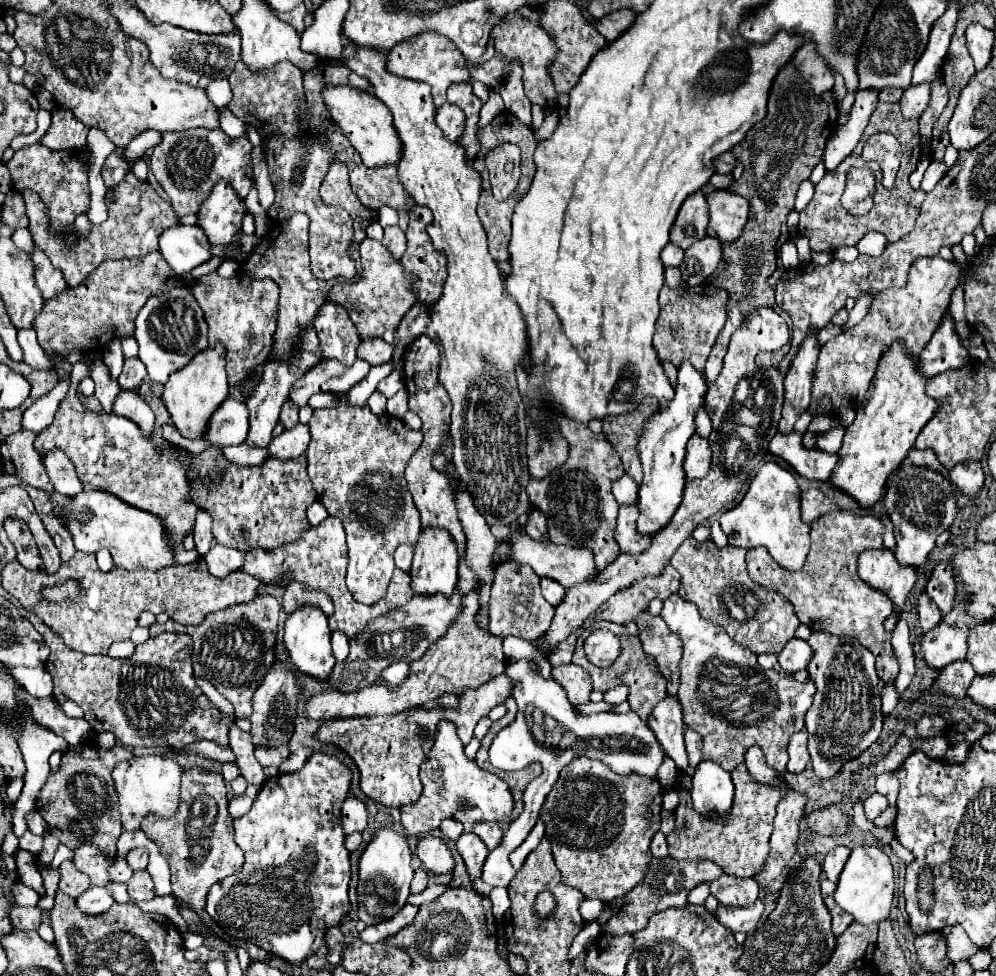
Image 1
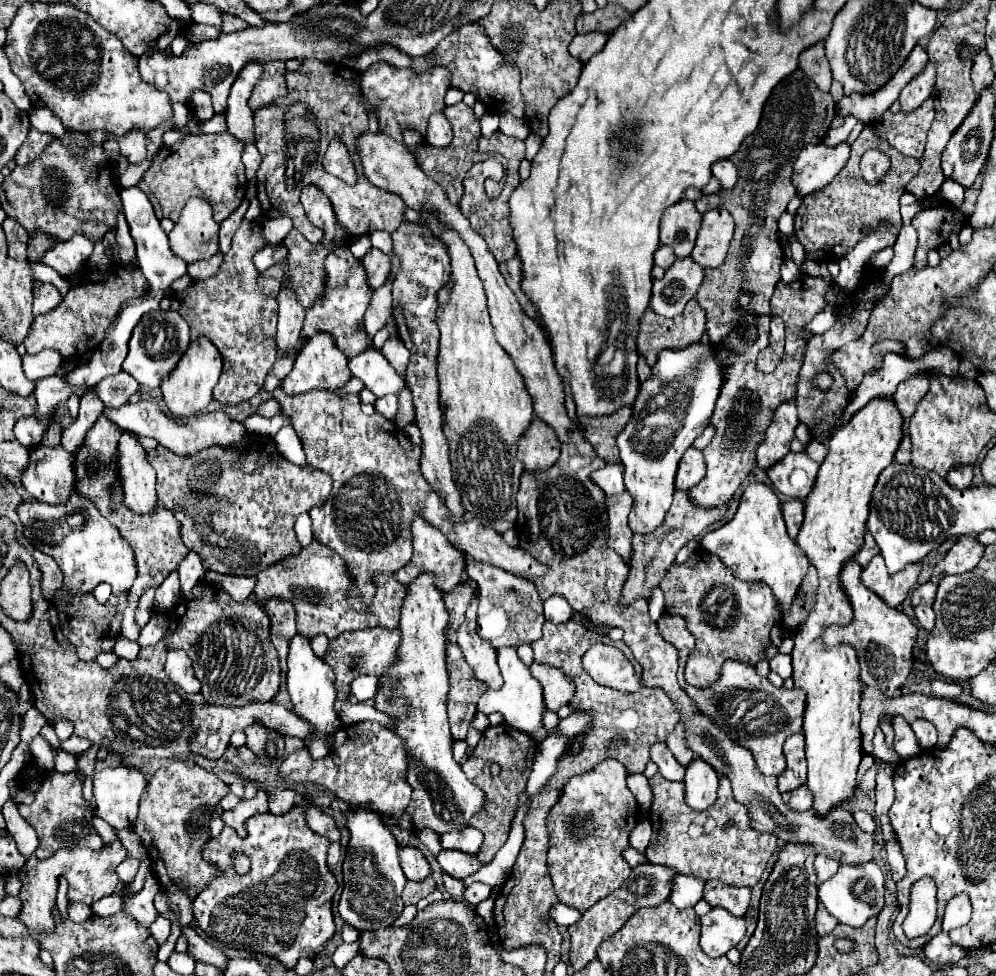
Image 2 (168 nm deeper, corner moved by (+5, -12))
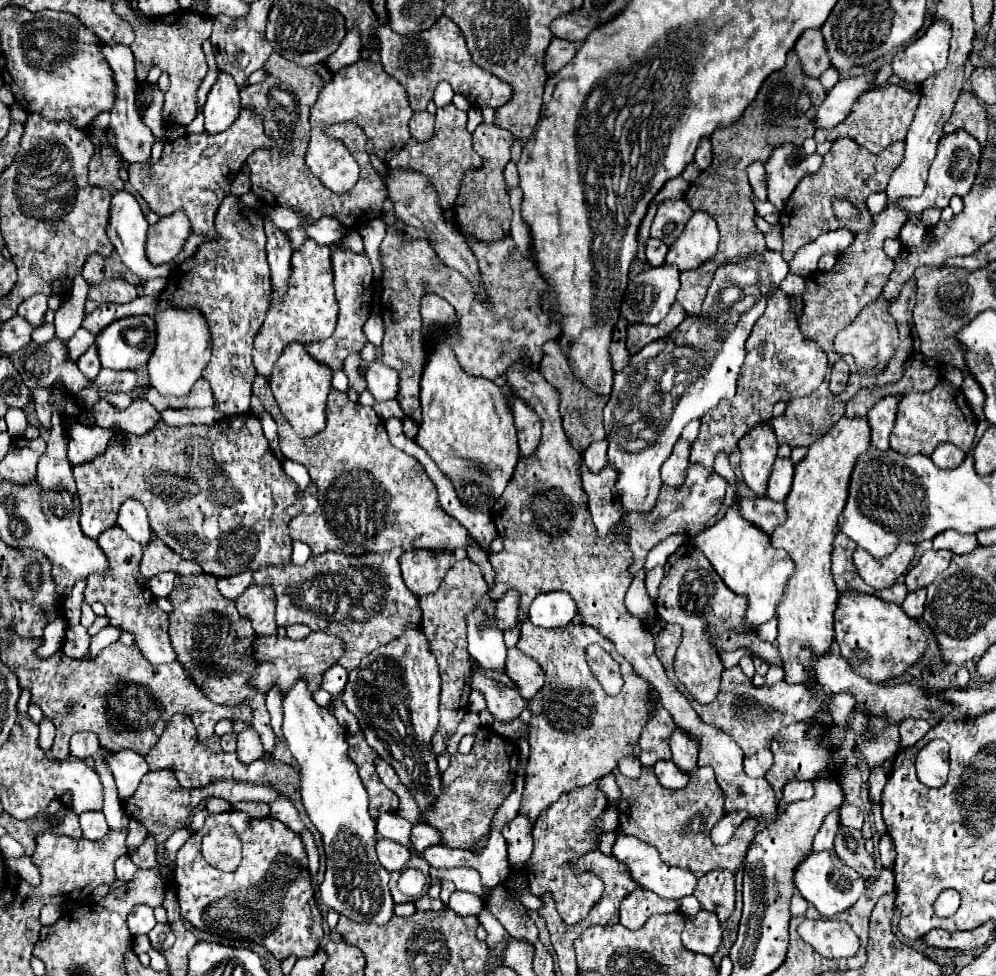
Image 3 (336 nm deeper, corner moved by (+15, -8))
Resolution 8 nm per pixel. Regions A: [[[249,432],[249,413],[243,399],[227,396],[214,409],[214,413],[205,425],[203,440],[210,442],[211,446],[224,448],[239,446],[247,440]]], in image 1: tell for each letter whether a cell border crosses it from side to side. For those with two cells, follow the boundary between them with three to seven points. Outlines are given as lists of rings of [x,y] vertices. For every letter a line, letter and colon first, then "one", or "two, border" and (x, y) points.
A: one

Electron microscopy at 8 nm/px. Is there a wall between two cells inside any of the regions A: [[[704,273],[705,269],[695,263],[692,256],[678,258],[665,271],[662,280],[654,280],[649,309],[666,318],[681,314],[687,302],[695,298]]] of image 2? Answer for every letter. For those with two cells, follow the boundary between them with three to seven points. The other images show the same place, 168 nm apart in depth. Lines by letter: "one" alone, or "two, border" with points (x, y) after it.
A: one

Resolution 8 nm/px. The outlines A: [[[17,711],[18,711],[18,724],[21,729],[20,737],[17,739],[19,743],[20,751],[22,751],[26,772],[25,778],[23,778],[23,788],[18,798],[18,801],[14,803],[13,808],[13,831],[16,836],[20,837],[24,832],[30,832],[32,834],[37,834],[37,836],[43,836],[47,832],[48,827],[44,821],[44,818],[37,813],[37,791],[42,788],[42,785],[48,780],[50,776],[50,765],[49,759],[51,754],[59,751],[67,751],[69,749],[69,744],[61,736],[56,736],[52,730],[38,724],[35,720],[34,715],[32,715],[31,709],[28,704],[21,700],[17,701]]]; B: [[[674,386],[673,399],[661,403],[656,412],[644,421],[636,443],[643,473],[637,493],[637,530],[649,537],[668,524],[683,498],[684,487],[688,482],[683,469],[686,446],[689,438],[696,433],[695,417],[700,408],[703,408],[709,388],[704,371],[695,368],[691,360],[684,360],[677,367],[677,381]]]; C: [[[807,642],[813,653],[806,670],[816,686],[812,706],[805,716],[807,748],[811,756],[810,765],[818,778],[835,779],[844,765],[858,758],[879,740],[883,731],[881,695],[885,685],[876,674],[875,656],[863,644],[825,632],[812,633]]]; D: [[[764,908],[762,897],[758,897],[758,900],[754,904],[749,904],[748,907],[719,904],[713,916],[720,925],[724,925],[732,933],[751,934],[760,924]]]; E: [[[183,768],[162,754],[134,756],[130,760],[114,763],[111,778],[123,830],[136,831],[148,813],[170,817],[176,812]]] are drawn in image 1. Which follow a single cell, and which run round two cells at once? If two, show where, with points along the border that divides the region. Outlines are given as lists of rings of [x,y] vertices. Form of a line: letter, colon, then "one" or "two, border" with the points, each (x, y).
A: two, border (36, 811), (31, 810), (25, 816), (25, 823), (29, 830)
B: one
C: one
D: one
E: one

